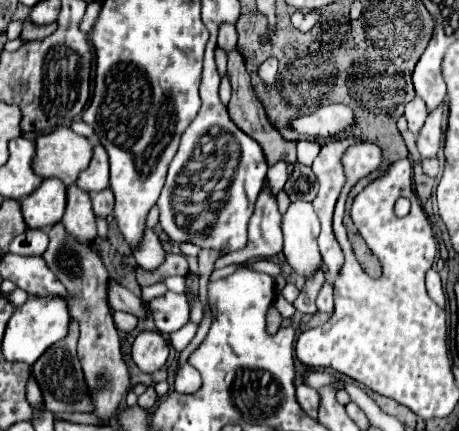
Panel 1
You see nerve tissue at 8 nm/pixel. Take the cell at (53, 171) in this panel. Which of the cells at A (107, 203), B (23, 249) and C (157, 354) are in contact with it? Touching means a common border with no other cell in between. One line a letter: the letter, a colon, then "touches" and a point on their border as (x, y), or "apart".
A: apart
B: apart
C: apart

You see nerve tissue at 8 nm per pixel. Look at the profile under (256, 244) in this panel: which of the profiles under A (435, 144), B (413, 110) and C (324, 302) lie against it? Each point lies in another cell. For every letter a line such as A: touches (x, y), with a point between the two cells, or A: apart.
A: apart
B: apart
C: apart

